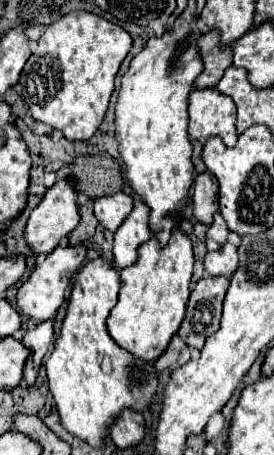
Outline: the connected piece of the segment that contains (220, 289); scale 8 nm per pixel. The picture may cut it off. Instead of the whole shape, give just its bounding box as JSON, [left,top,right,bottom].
[181,277,229,349]

